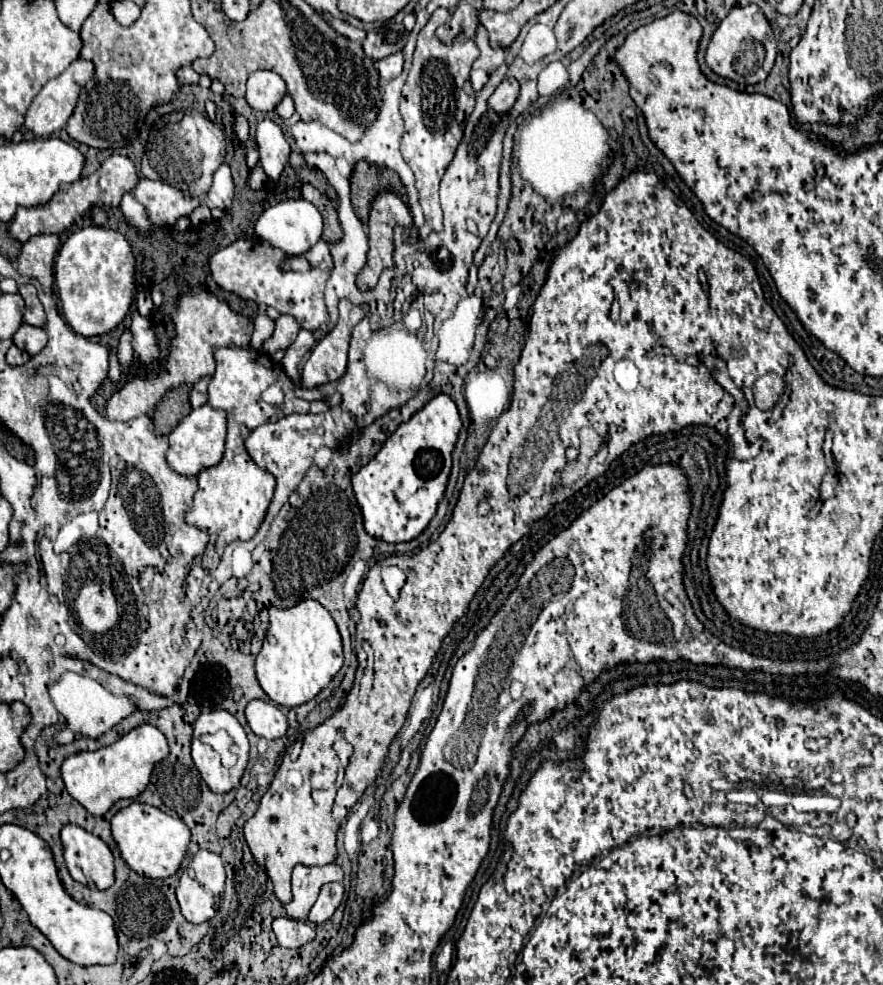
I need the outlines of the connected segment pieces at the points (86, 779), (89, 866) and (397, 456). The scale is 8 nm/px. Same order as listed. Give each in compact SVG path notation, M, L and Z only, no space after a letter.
M141 725L131 729L113 745L107 745L97 751L75 753L67 757L61 765L61 777L67 787L67 793L81 803L87 813L101 817L109 811L109 807L125 797L141 795L151 779L151 771L155 763L163 761L169 755L167 737L153 725Z
M69 823L61 831L61 841L65 847L65 865L75 881L95 889L109 889L113 885L113 855L99 837Z
M447 395L425 403L409 421L383 443L381 451L353 477L353 491L371 537L387 543L403 543L421 535L435 517L439 499L451 471L451 451L461 429L457 405Z

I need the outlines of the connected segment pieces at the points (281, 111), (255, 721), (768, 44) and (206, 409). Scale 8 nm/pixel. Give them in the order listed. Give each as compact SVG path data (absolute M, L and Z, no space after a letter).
M285 95L285 97L283 97L283 101L277 105L277 109L275 109L275 111L277 111L277 115L281 115L283 119L285 119L285 117L291 117L291 115L295 113L293 99L291 99L289 95Z
M259 699L249 701L245 715L247 715L247 725L251 727L251 731L257 737L263 737L267 741L283 737L287 731L287 717L273 703L259 701Z
M747 5L747 7L733 7L729 15L719 23L709 41L705 61L721 77L731 79L739 85L753 85L757 81L767 79L775 63L775 55L777 55L777 39L773 35L767 17L757 5Z
M209 405L193 409L187 417L179 421L179 425L167 437L169 439L169 449L167 449L169 467L181 475L197 475L199 471L211 465L217 465L223 457L225 427L227 427L227 419L217 409L211 409Z

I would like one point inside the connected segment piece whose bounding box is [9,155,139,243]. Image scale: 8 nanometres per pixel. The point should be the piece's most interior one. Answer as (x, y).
(117, 175)

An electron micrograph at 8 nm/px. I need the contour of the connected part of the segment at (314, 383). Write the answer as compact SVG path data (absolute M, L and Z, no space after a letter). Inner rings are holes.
M343 299L339 303L339 321L337 325L311 349L311 355L309 359L305 361L303 365L303 373L301 373L301 385L313 389L313 387L319 387L323 383L331 383L331 381L337 381L345 375L345 369L347 369L347 349L349 349L349 341L351 341L351 333L353 333L353 327L369 313L369 307L365 303L361 305L353 305L349 299Z

